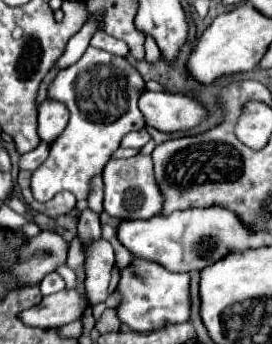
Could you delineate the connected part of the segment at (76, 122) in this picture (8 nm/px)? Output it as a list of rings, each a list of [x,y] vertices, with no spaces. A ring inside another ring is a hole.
[[[87,47],[83,57],[75,65],[59,71],[55,81],[49,87],[49,97],[63,101],[71,113],[71,119],[65,131],[55,139],[55,143],[51,143],[51,153],[45,159],[45,163],[37,171],[33,171],[33,177],[31,177],[33,197],[37,201],[49,201],[59,191],[71,191],[77,199],[85,199],[91,177],[103,171],[111,153],[119,147],[119,141],[123,139],[123,135],[145,127],[145,119],[137,107],[141,93],[145,93],[145,81],[141,73],[125,57],[117,57],[95,47]]]

